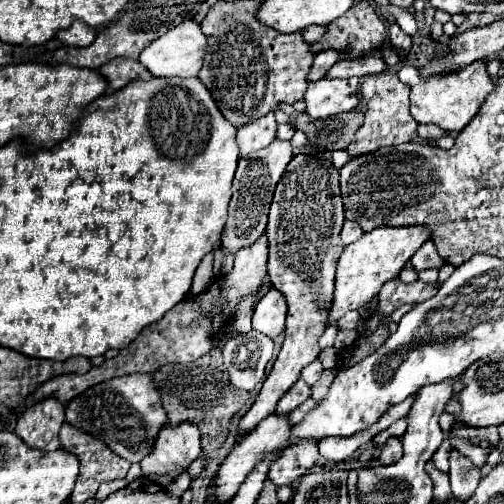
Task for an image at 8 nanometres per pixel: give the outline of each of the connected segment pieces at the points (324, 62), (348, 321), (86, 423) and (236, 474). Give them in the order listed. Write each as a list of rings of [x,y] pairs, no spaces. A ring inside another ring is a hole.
[[[329,49],[329,51],[321,51],[315,55],[315,61],[313,61],[313,67],[311,67],[311,73],[309,73],[309,81],[315,81],[315,79],[321,79],[323,73],[337,63],[337,49]]]
[[[353,311],[353,313],[347,313],[345,317],[341,317],[337,321],[337,329],[339,331],[345,331],[345,329],[357,329],[357,321],[359,321],[359,311]]]
[[[133,373],[93,385],[71,399],[65,405],[65,423],[101,439],[129,463],[139,463],[141,457],[149,453],[153,437],[157,437],[157,429],[167,423],[167,415],[161,407],[159,393],[151,383],[151,377]]]
[[[271,413],[251,433],[247,433],[247,437],[243,437],[239,443],[235,443],[235,447],[225,457],[225,461],[221,463],[221,467],[217,471],[217,477],[215,477],[215,485],[217,485],[215,497],[217,497],[217,501],[231,501],[231,497],[237,493],[237,489],[241,487],[245,477],[251,473],[251,469],[261,459],[267,459],[269,453],[275,453],[275,449],[279,449],[291,437],[291,429],[293,429],[293,425],[289,423],[289,415]]]

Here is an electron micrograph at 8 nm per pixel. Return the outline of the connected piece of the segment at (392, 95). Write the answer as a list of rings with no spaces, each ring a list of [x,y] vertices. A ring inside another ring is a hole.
[[[381,73],[381,75],[367,75],[361,79],[361,95],[367,101],[365,111],[365,123],[355,133],[353,143],[349,145],[349,155],[357,157],[361,153],[377,151],[385,145],[401,145],[407,141],[413,141],[417,137],[417,121],[413,121],[409,113],[409,91],[407,85],[399,81],[395,73]]]

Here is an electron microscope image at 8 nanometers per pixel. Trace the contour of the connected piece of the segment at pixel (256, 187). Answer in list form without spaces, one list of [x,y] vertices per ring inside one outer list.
[[[273,139],[271,145],[267,145],[265,149],[257,151],[257,153],[249,153],[249,157],[239,159],[237,173],[233,179],[233,197],[229,203],[229,219],[223,229],[223,237],[221,237],[221,245],[229,253],[237,251],[241,245],[251,245],[251,241],[255,241],[257,235],[261,235],[265,231],[267,213],[269,213],[275,185],[281,179],[291,157],[293,157],[291,141]]]

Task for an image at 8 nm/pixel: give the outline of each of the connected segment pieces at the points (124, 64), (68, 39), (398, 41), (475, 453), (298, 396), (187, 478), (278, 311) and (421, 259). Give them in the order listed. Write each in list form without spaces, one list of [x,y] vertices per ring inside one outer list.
[[[115,57],[115,59],[107,61],[105,65],[101,65],[99,73],[109,81],[109,85],[113,89],[121,89],[137,77],[139,79],[151,79],[151,73],[139,61],[127,59],[127,57]]]
[[[73,21],[69,29],[63,29],[63,31],[57,31],[55,35],[61,43],[65,45],[73,45],[73,47],[87,47],[93,43],[95,39],[95,29],[85,25],[83,21]]]
[[[393,23],[389,27],[389,41],[397,49],[409,49],[411,47],[411,37],[407,33],[403,33],[403,29],[397,23]]]
[[[451,437],[451,447],[461,451],[465,457],[469,457],[473,461],[473,465],[477,465],[477,467],[483,467],[485,459],[489,455],[489,449],[483,449],[479,445],[471,445],[469,441],[461,441],[461,439],[453,439],[453,437]]]
[[[299,379],[299,381],[279,399],[275,411],[277,411],[277,413],[291,413],[291,411],[297,409],[309,395],[311,395],[309,385],[307,385],[303,379]]]
[[[185,471],[185,473],[181,473],[181,475],[171,483],[171,487],[169,487],[167,491],[173,493],[173,495],[177,495],[177,497],[181,497],[183,491],[185,491],[189,485],[191,485],[191,475]]]
[[[271,287],[261,297],[261,301],[253,311],[253,329],[275,339],[285,331],[285,313],[287,313],[285,295],[281,295],[277,289]]]
[[[431,239],[425,241],[425,243],[421,245],[421,249],[411,257],[411,263],[413,263],[413,267],[415,267],[417,271],[421,271],[421,269],[431,269],[431,267],[439,269],[439,267],[443,265],[443,261],[441,261],[441,257],[439,257],[439,253],[437,253],[437,249],[435,249],[435,245],[433,245]]]

